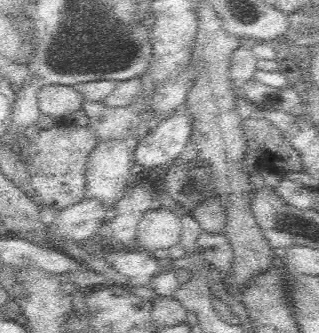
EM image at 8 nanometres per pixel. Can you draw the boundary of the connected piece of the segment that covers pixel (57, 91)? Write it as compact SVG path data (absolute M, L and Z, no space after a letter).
M45 85L38 92L40 113L51 117L63 117L82 109L84 96L75 86Z

